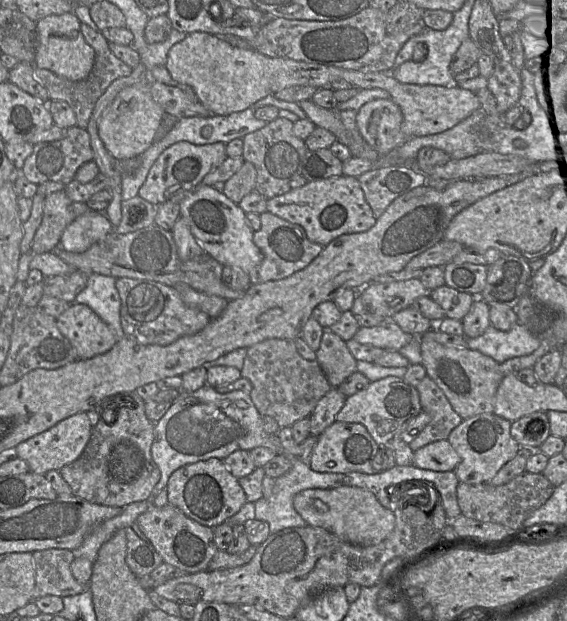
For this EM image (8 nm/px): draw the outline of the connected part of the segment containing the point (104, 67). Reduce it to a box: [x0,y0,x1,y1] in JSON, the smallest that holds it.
[35,23,133,129]

